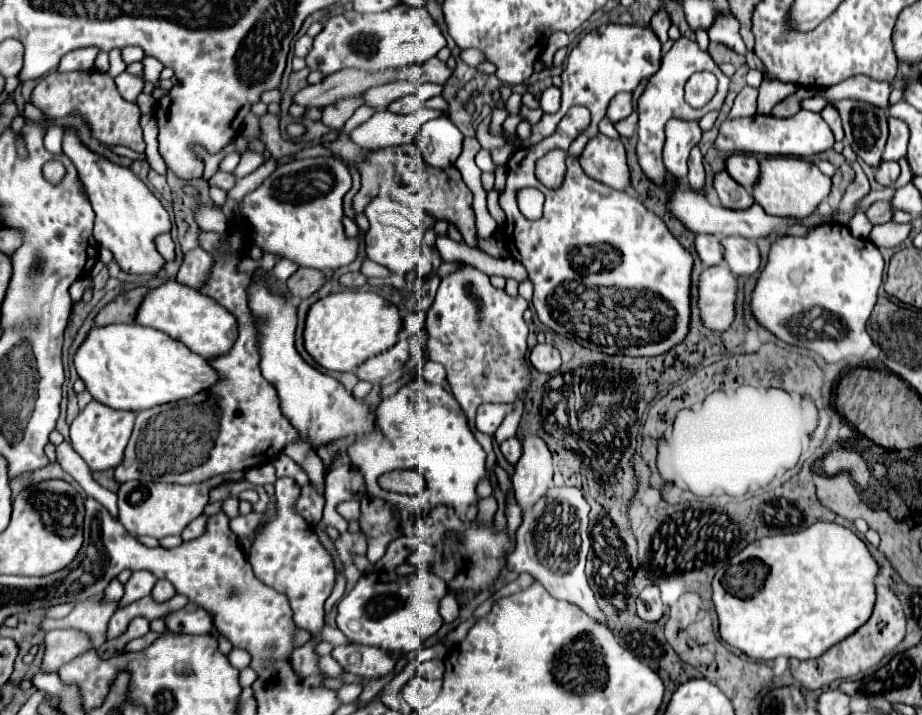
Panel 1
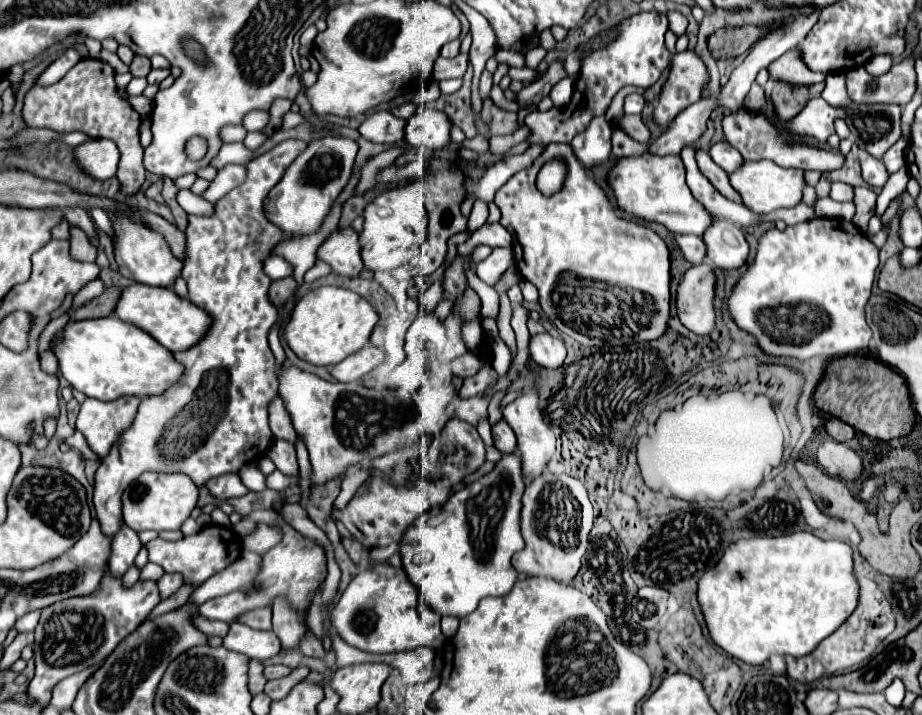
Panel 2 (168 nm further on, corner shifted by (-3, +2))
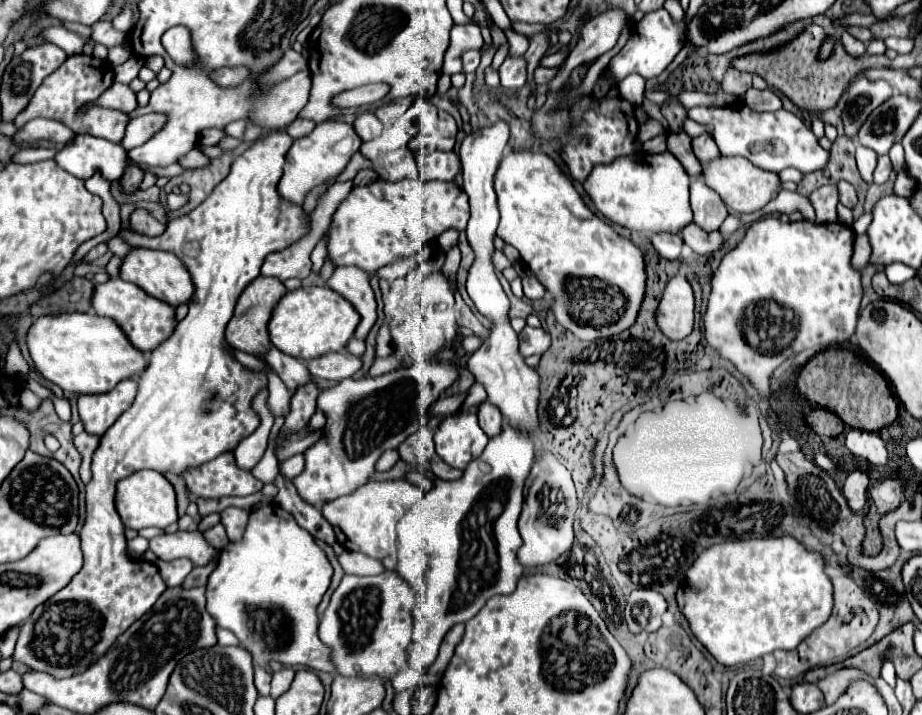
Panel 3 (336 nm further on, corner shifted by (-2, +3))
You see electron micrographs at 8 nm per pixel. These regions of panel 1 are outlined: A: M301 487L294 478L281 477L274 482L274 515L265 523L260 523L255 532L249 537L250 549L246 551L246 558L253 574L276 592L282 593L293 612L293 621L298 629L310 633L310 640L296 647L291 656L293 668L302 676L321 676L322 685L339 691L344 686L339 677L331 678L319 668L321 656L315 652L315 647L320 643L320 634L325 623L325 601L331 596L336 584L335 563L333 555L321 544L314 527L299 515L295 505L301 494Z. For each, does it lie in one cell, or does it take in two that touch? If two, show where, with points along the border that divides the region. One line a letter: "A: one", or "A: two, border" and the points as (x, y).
A: one

